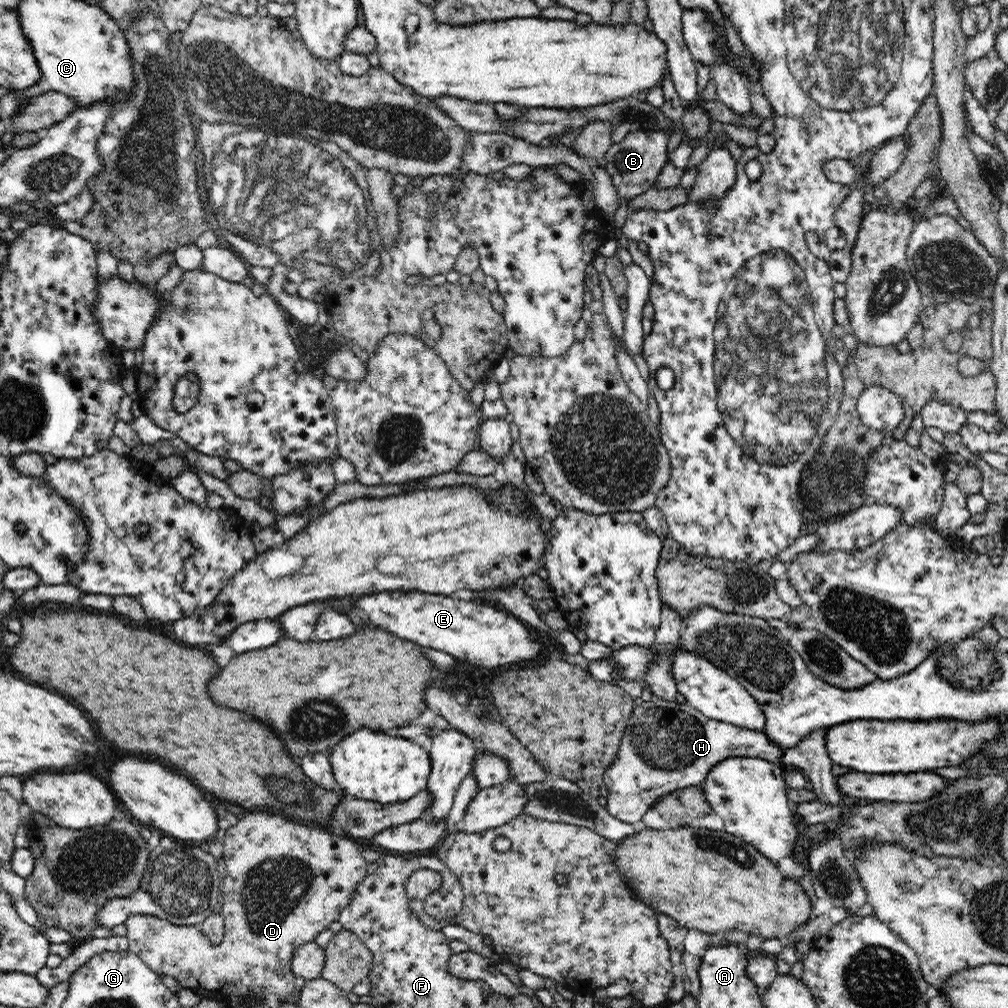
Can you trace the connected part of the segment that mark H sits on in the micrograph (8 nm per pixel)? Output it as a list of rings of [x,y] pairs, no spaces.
[[[653,697],[633,708],[624,726],[618,754],[604,774],[609,790],[608,813],[621,822],[638,824],[662,796],[677,788],[701,784],[720,760],[750,756],[776,763],[786,749],[769,742],[762,732],[708,718],[688,703]]]

